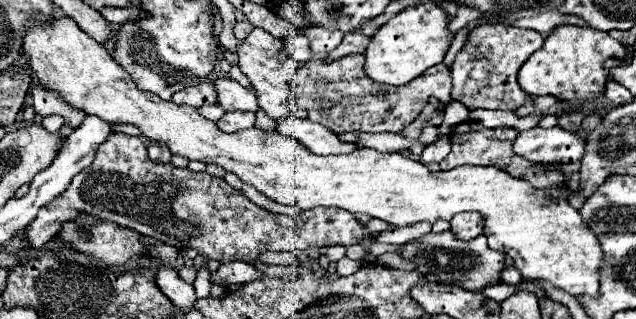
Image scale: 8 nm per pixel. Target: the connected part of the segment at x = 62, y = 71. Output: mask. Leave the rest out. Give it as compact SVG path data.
M59 18L55 20L51 26L41 26L41 24L29 24L29 32L25 34L25 44L23 44L23 54L29 58L29 64L31 64L31 70L37 74L39 82L43 84L43 88L49 88L53 92L57 92L69 106L77 108L77 110L83 110L85 114L93 114L93 116L99 116L101 120L109 122L109 124L133 124L141 130L141 134L151 140L151 142L159 142L159 144L165 144L169 148L171 154L177 154L177 156L185 156L187 160L199 160L203 164L217 164L221 166L223 170L227 172L233 172L241 178L241 182L257 188L263 196L267 196L269 200L277 202L277 204L287 204L287 206L299 206L301 210L311 210L311 208L317 208L317 206L335 206L335 208L343 208L351 214L367 214L371 218L379 218L379 220L385 220L387 224L393 224L393 226L411 226L411 224L417 224L417 222L429 222L429 224L435 224L439 218L441 220L451 220L455 214L459 212L479 212L485 220L485 236L489 240L489 248L493 250L503 250L505 254L509 254L513 258L513 264L515 268L521 272L521 276L525 280L545 280L545 282L551 282L553 286L569 292L571 296L581 296L581 294L587 294L587 296L599 296L599 266L601 266L601 260L603 260L603 250L599 246L599 240L597 236L587 228L587 224L583 222L581 214L569 206L569 202L565 198L557 198L557 200L551 200L547 196L545 190L537 190L533 188L529 182L521 180L521 178L513 178L509 176L507 172L501 172L499 168L493 168L493 166L459 166L459 168L453 168L449 172L429 172L425 164L421 162L415 162L407 156L401 156L401 154L383 154L383 152L377 152L377 150L371 150L371 148L361 148L361 152L351 152L351 154L339 154L339 156L317 156L313 152L309 152L299 140L293 140L291 136L281 136L281 132L277 130L271 130L271 132L265 132L265 130L259 130L259 128L249 128L249 130L241 130L241 132L233 132L233 134L225 134L217 128L215 122L203 118L197 108L191 108L191 106L179 106L179 104L173 104L171 100L161 100L159 96L151 94L151 92L141 92L135 88L135 82L133 78L117 64L113 62L111 54L99 44L95 42L91 36L87 36L85 32L81 32L81 28L71 20L71 18Z

